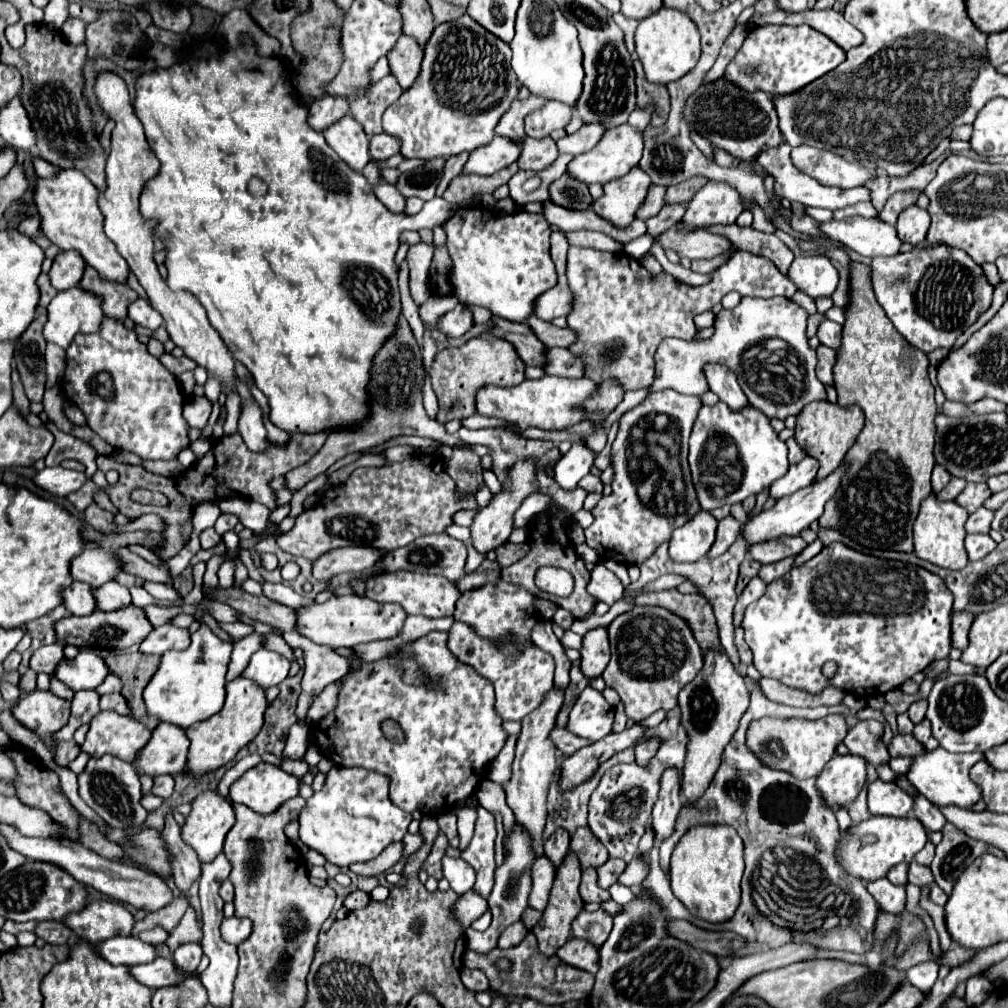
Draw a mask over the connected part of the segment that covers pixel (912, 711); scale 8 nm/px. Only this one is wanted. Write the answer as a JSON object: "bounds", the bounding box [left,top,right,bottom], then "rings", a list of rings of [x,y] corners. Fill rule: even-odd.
{"bounds":[908,700,928,724],"rings":[[[918,700],[918,702],[910,704],[910,708],[908,708],[908,716],[910,716],[910,720],[912,720],[914,724],[918,724],[918,722],[924,718],[926,708],[928,708],[928,700]]]}

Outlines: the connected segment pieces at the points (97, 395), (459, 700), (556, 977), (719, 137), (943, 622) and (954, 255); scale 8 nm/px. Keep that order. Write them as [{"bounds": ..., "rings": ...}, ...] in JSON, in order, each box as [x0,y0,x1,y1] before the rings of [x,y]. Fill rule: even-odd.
[{"bounds":[62,316,190,460],"rings":[[[106,316],[96,334],[78,336],[70,344],[70,348],[66,350],[66,372],[62,378],[62,392],[84,412],[88,426],[116,450],[134,452],[146,460],[174,460],[180,450],[190,446],[190,426],[182,416],[184,396],[180,392],[178,380],[170,370],[162,366],[156,356],[148,352],[146,344],[142,344],[136,338],[136,332],[128,330],[122,320],[112,320]],[[158,410],[162,410],[162,420],[156,420]]]},{"bounds":[312,632,508,816],"rings":[[[428,632],[426,636],[422,636],[422,638],[414,640],[412,644],[408,644],[408,650],[402,648],[402,654],[410,656],[412,660],[416,660],[416,664],[418,664],[418,668],[420,668],[420,674],[422,674],[428,682],[418,684],[418,686],[416,686],[416,684],[404,684],[402,672],[400,672],[400,660],[402,660],[400,656],[380,658],[380,660],[376,660],[376,662],[366,662],[366,664],[362,664],[362,668],[360,668],[358,672],[348,674],[348,676],[342,680],[342,690],[340,690],[340,694],[338,694],[338,706],[322,720],[316,728],[312,728],[312,730],[314,730],[314,732],[312,732],[312,738],[314,738],[314,742],[320,746],[322,754],[324,754],[326,758],[330,758],[330,760],[332,760],[334,764],[338,764],[338,766],[360,766],[360,768],[374,770],[374,772],[380,772],[380,774],[390,776],[390,798],[392,798],[392,802],[398,804],[400,808],[404,808],[404,810],[408,810],[408,812],[414,812],[416,808],[420,808],[424,814],[434,812],[434,814],[440,816],[440,814],[446,814],[446,812],[448,812],[454,804],[458,804],[460,800],[464,800],[464,798],[468,798],[470,794],[474,794],[474,790],[476,790],[478,784],[482,782],[482,776],[484,776],[484,778],[488,776],[488,766],[490,766],[492,758],[496,758],[498,752],[502,750],[502,746],[504,746],[508,734],[502,730],[502,720],[500,720],[500,716],[494,712],[494,686],[492,686],[486,678],[482,678],[480,674],[476,674],[476,670],[474,670],[470,664],[464,664],[464,662],[456,660],[456,656],[452,656],[452,652],[448,652],[448,632]],[[386,718],[392,718],[392,720],[396,720],[396,722],[402,726],[402,730],[406,732],[406,742],[404,742],[404,744],[386,740],[386,736],[384,736],[382,730],[380,730],[380,722],[386,720]]]},{"bounds":[464,932,594,1004],"rings":[[[532,932],[518,946],[508,948],[508,950],[494,948],[490,954],[476,954],[472,950],[466,950],[464,966],[484,970],[490,980],[490,990],[494,990],[494,992],[500,992],[506,996],[530,996],[544,1004],[564,1004],[570,1000],[586,998],[586,996],[590,996],[592,984],[594,984],[594,976],[590,972],[568,966],[558,956],[544,956],[538,950]],[[500,958],[506,958],[510,962],[508,970],[500,970],[496,966],[496,962]]]},{"bounds":[684,76,782,160],"rings":[[[724,76],[714,82],[702,82],[696,88],[684,104],[684,120],[688,120],[688,126],[710,140],[716,148],[722,148],[740,160],[752,160],[764,148],[782,142],[772,98],[766,92],[740,92],[740,88]]]},{"bounds":[742,542,952,698],"rings":[[[832,542],[826,548],[822,548],[820,554],[816,554],[814,558],[810,558],[808,562],[804,562],[802,566],[794,566],[788,574],[784,574],[780,580],[774,580],[772,584],[768,584],[764,596],[756,602],[752,602],[746,608],[744,620],[742,620],[742,628],[744,628],[744,638],[754,654],[754,666],[758,668],[758,672],[766,678],[776,678],[786,686],[792,688],[802,688],[808,690],[812,694],[818,694],[822,688],[826,686],[836,686],[842,688],[848,694],[854,694],[858,698],[870,698],[874,694],[886,694],[888,690],[894,690],[898,686],[902,686],[906,680],[910,680],[916,672],[922,672],[926,666],[930,666],[936,660],[944,660],[948,658],[950,650],[952,650],[952,624],[950,618],[952,616],[952,594],[948,592],[948,588],[944,588],[944,580],[940,580],[938,574],[932,574],[920,566],[908,564],[908,562],[898,562],[898,560],[886,560],[886,558],[876,558],[870,554],[862,554],[842,542]],[[834,660],[838,664],[838,672],[832,680],[826,680],[822,676],[822,666],[824,662]]]},{"bounds":[872,246,994,354],"rings":[[[948,246],[932,250],[914,248],[912,252],[900,253],[892,258],[874,258],[872,284],[878,304],[884,308],[896,330],[926,354],[934,348],[950,350],[956,338],[988,310],[994,292],[994,286],[986,280],[982,266],[958,248],[950,248],[948,252]]]}]

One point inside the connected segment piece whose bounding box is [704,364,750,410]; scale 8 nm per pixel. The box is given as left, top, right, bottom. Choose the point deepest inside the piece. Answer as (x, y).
(723, 382)

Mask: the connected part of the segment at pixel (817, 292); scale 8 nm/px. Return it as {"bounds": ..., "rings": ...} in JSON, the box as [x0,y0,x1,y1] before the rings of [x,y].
{"bounds":[788,254,838,298],"rings":[[[824,254],[798,256],[788,268],[788,278],[812,298],[832,296],[838,286],[838,270]]]}

